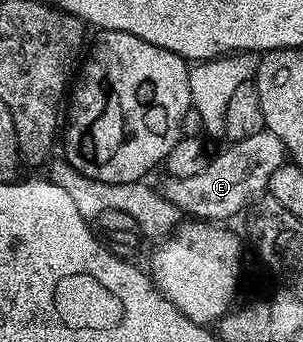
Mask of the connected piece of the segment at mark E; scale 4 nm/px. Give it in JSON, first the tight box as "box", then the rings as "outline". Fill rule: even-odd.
{"box":[167,130,287,220],"outline":[[[260,130],[255,136],[229,144],[222,154],[206,161],[203,172],[170,181],[167,197],[182,215],[197,220],[225,220],[240,210],[248,211],[268,191],[271,176],[287,162],[287,151],[279,136]],[[191,214],[191,215],[187,215]]]}

